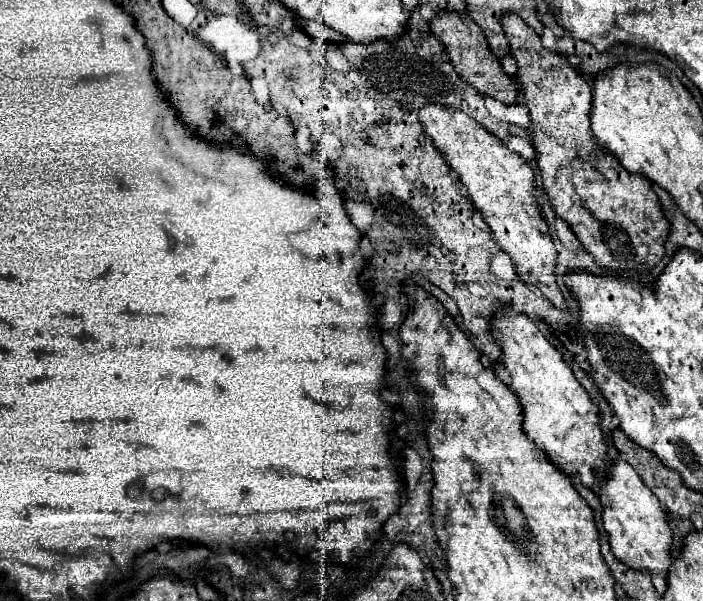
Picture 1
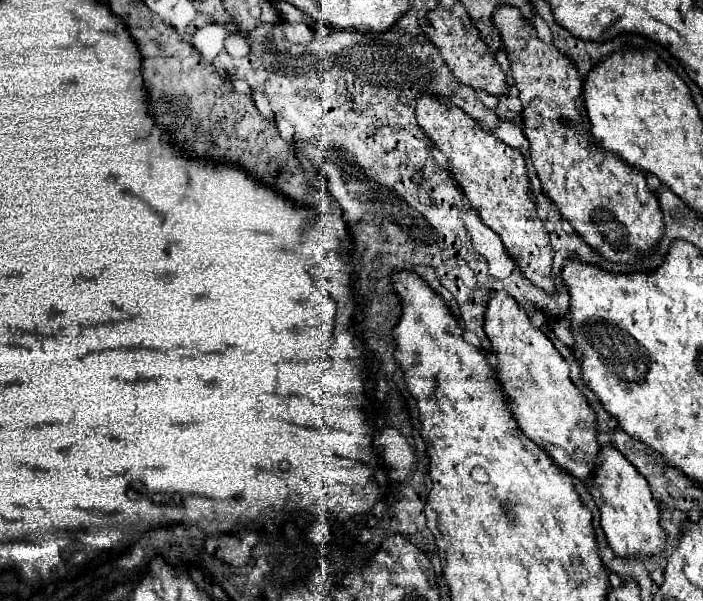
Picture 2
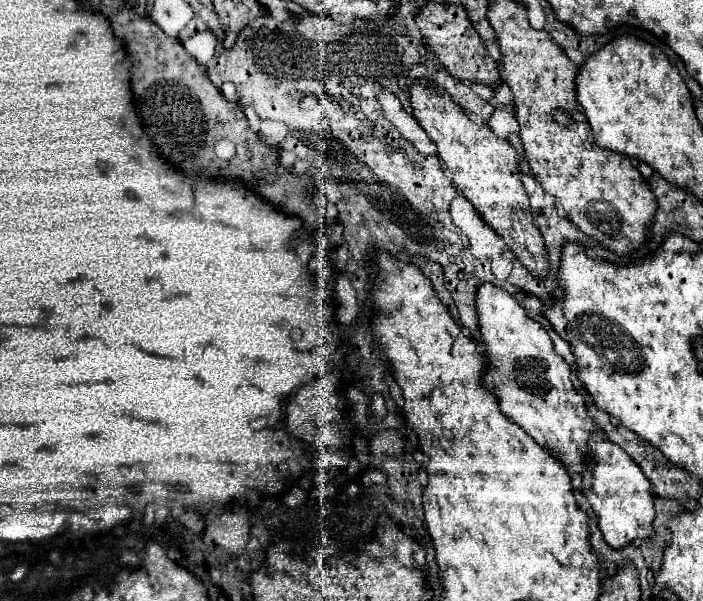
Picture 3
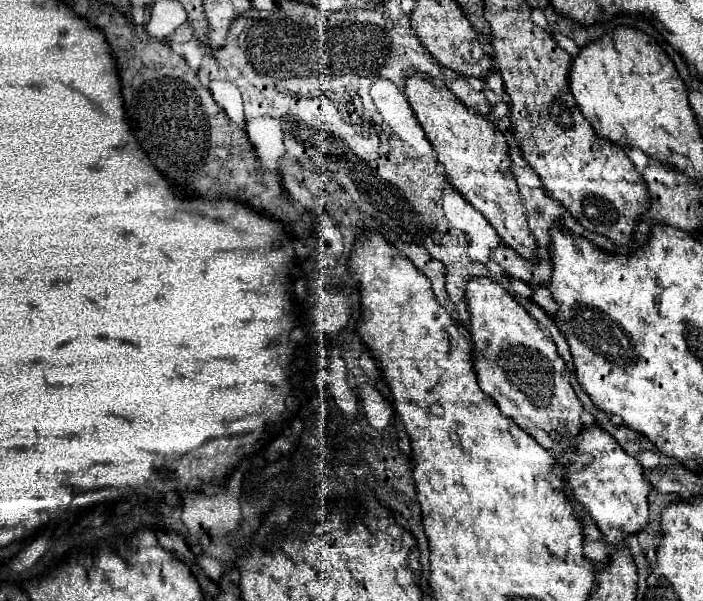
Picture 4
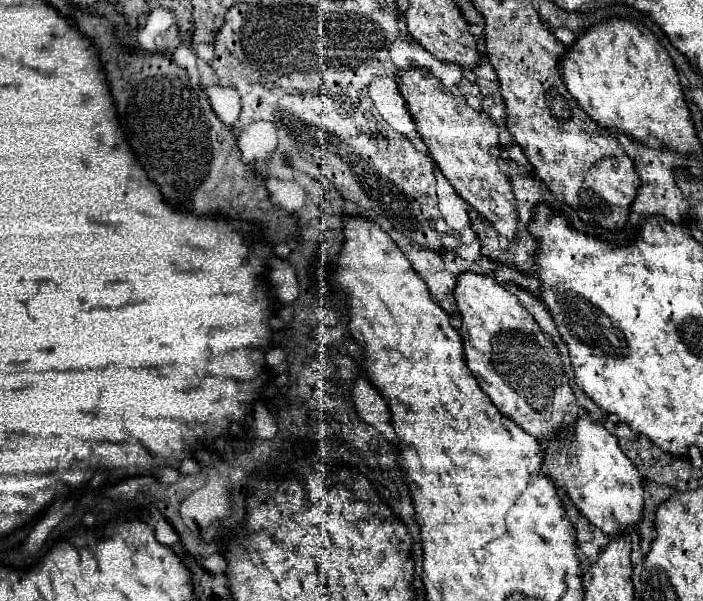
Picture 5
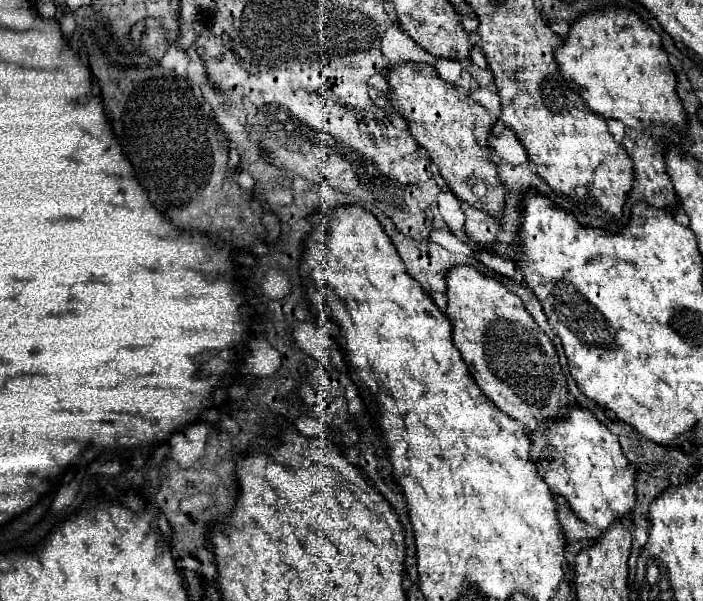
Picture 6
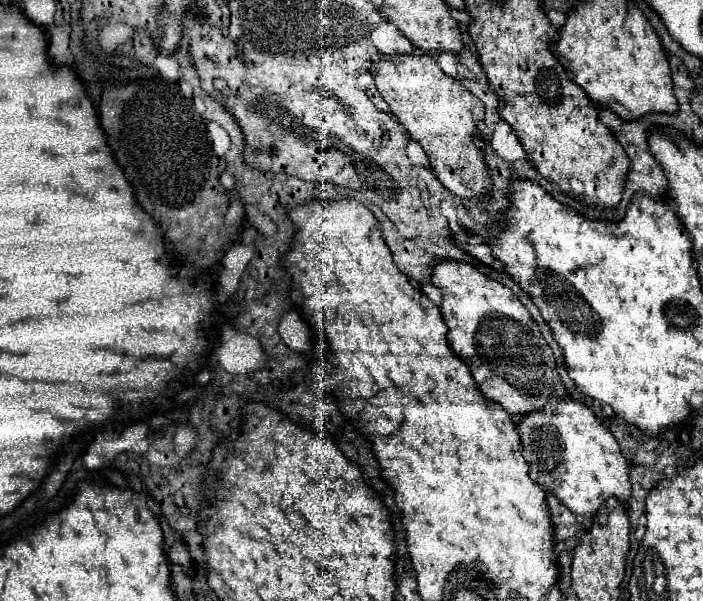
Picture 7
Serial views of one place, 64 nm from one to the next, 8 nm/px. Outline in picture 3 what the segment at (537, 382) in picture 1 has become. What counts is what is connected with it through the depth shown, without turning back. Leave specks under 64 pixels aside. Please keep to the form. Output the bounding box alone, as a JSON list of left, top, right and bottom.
[476,284,596,476]

